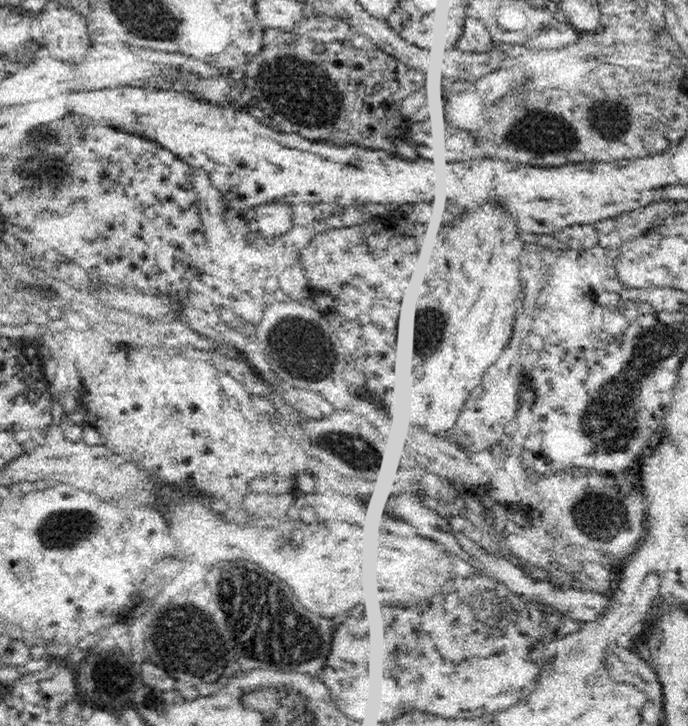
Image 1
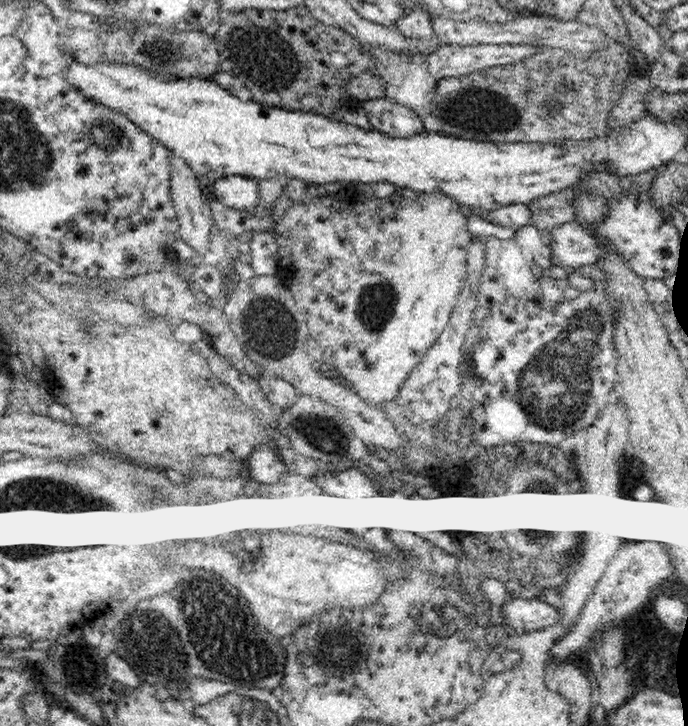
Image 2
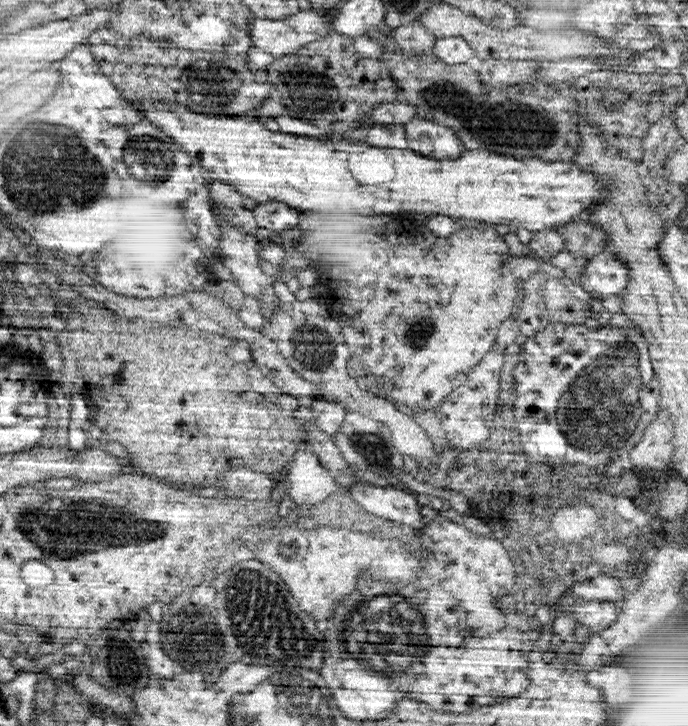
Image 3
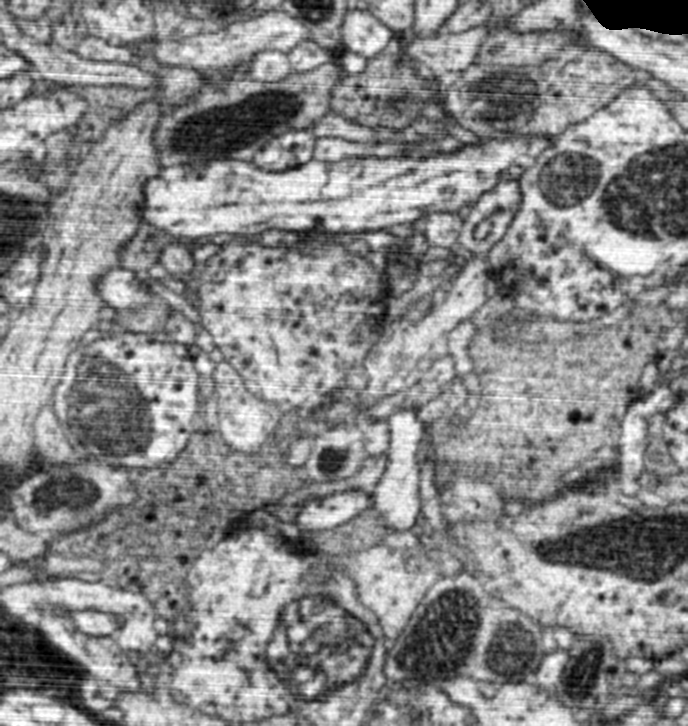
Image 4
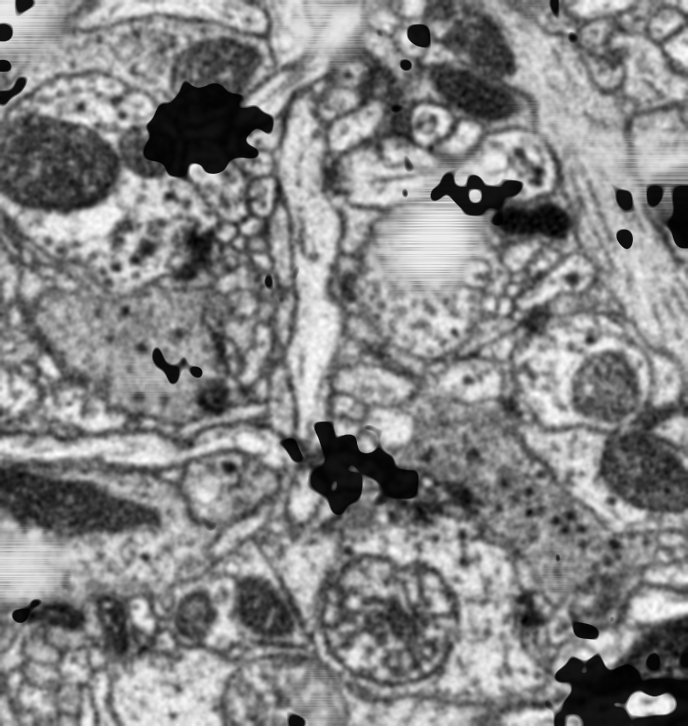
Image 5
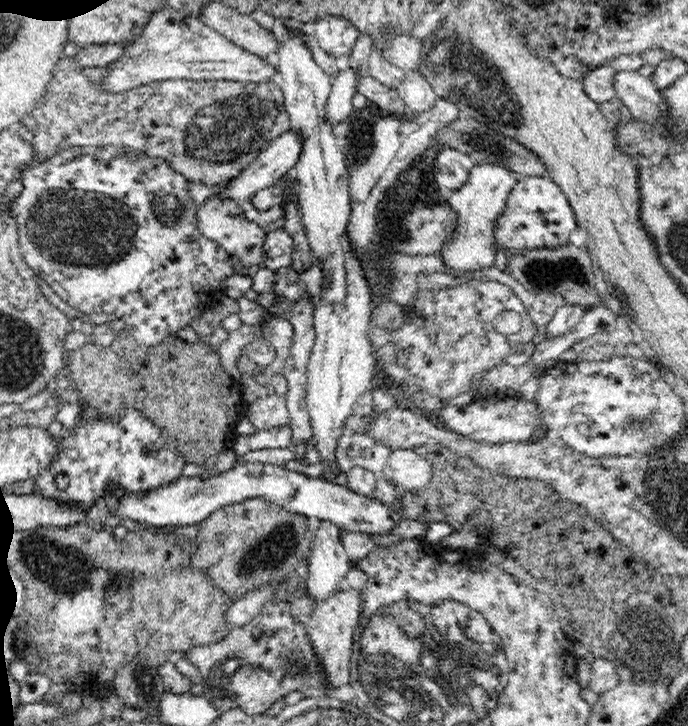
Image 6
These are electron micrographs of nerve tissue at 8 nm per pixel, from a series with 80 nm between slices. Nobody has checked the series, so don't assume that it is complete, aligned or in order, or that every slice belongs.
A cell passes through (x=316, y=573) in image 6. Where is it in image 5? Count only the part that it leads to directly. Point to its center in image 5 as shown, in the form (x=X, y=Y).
(x=316, y=227)

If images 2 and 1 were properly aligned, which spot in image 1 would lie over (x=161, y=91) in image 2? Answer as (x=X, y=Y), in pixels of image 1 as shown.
(x=193, y=121)

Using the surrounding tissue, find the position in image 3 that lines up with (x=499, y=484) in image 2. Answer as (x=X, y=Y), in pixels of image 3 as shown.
(x=544, y=507)

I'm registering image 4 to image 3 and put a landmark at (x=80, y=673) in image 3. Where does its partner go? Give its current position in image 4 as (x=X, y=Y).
(x=621, y=694)

